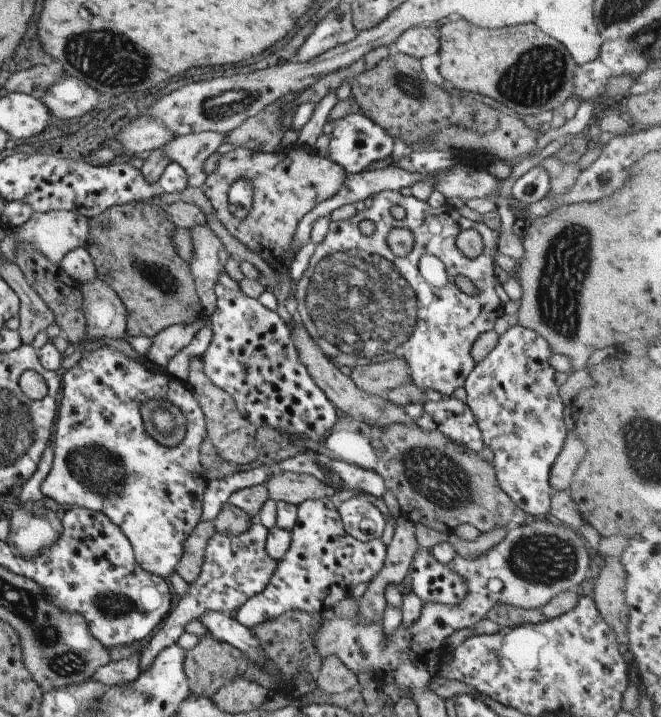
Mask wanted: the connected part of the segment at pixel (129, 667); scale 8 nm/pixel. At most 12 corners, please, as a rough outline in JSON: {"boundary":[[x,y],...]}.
{"boundary":[[139,651],[106,666],[88,680],[106,686],[128,684],[140,674]]}

